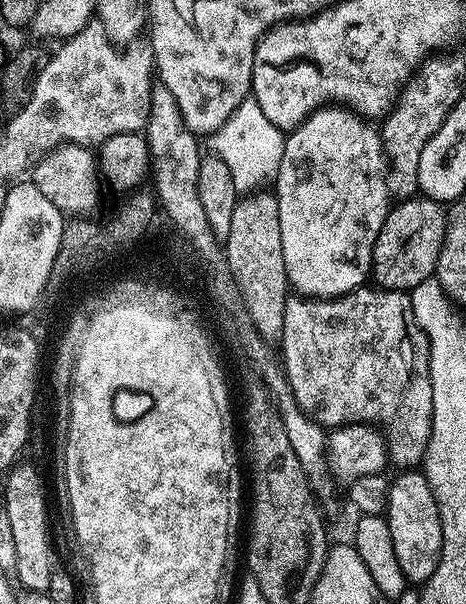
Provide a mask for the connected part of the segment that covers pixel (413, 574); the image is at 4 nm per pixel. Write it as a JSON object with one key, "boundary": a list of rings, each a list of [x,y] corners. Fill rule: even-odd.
{"boundary":[[[410,468],[399,474],[402,475],[395,482],[393,479],[386,491],[384,517],[388,532],[392,532],[392,544],[396,551],[396,561],[400,564],[400,572],[404,572],[407,583],[425,584],[432,572],[436,572],[436,564],[442,559],[440,512],[425,473]]]}

